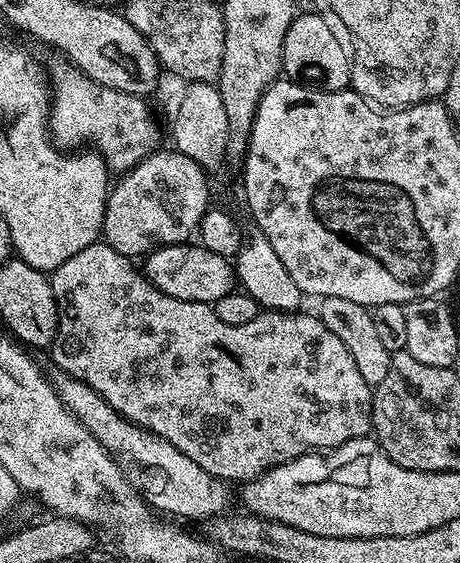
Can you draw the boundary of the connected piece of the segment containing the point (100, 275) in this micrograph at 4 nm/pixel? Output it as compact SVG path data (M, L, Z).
M102 240L89 244L89 248L81 248L77 256L69 256L65 264L50 271L49 277L55 303L59 309L59 327L55 333L55 340L49 347L49 353L52 360L59 365L58 369L71 378L87 384L121 417L169 440L173 448L185 452L185 456L189 456L193 464L201 464L201 468L205 468L205 472L209 472L214 478L222 478L231 484L250 482L253 478L260 478L266 470L299 458L303 454L333 450L349 440L366 438L372 433L373 387L365 384L361 371L357 369L353 356L349 356L345 344L341 344L341 340L337 340L337 336L333 336L333 332L329 332L329 328L325 328L323 321L314 313L263 310L253 320L249 320L249 324L240 326L221 324L221 320L217 320L215 315L214 305L205 302L186 302L177 300L173 296L165 296L165 292L161 292L140 273L132 259L126 258L124 254L117 252L108 242Z

